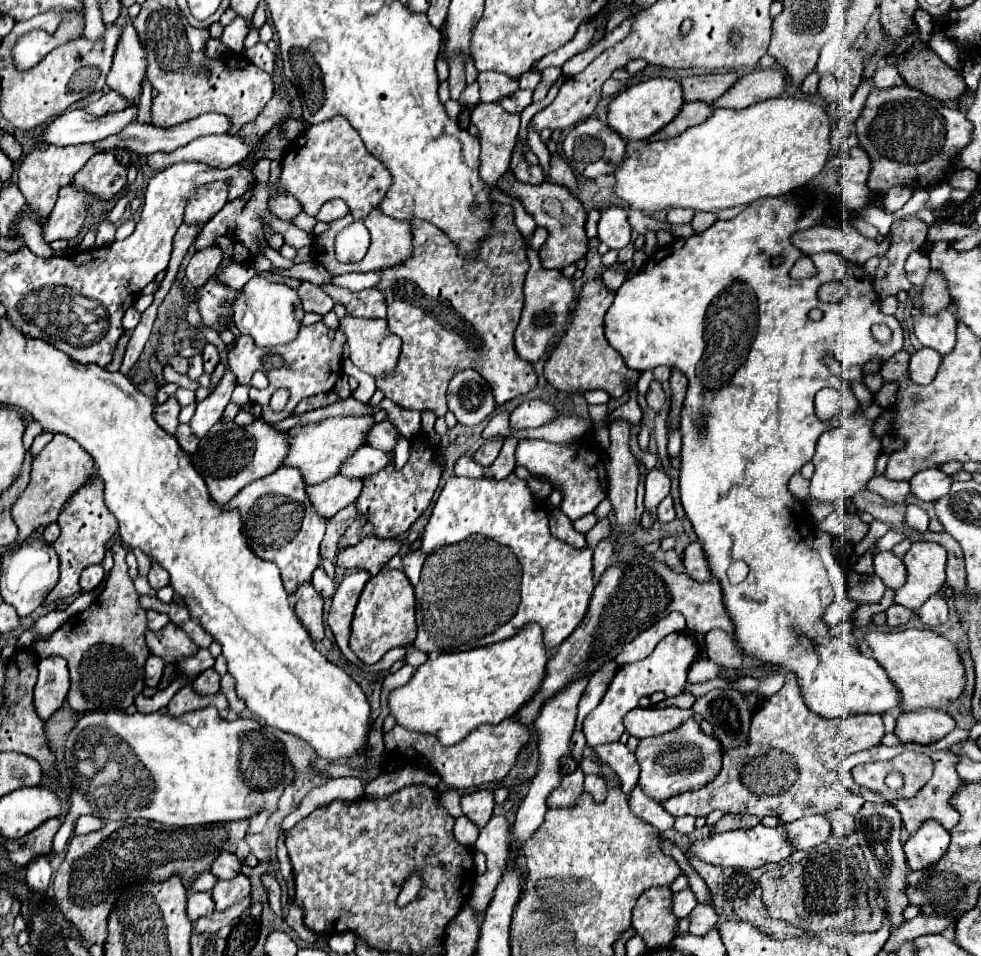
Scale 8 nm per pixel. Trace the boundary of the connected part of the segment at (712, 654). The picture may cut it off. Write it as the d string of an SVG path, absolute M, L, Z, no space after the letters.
M710 630L706 634L706 650L708 658L724 668L740 668L742 666L742 652L738 650L732 636L722 630Z

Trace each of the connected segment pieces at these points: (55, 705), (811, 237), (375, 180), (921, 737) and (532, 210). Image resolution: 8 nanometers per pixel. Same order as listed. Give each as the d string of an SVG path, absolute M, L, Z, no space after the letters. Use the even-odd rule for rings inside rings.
M54 656L54 664L50 664L52 658L38 662L38 678L34 688L34 708L42 720L48 720L66 700L70 678L66 660L60 656Z
M814 226L808 230L800 230L792 234L792 244L796 244L796 248L800 248L804 254L816 254L816 252L838 252L844 258L856 262L856 264L864 264L868 258L872 256L884 256L886 248L889 248L891 234L888 233L884 240L878 244L876 240L868 240L862 234L858 234L854 228L850 226L836 226L836 228L828 228L828 226Z
M342 116L310 126L308 132L292 140L282 160L280 186L300 200L306 214L316 214L324 202L342 198L350 214L356 220L364 220L376 208L380 196L386 196L390 182L390 172L368 154L360 136L354 134L354 128ZM374 190L380 194L372 194Z
M920 708L916 712L900 712L894 734L900 742L932 744L954 730L954 720L944 710Z
M508 170L498 182L496 186L508 194L508 196L516 196L522 206L526 208L526 212L536 220L538 226L544 226L550 236L544 242L544 246L540 248L540 260L544 268L566 268L570 264L576 264L578 260L586 258L588 254L588 236L586 236L586 210L582 206L582 202L564 186L558 186L554 182L542 182L540 186L532 186L532 184L524 184L518 182L514 178L514 172Z

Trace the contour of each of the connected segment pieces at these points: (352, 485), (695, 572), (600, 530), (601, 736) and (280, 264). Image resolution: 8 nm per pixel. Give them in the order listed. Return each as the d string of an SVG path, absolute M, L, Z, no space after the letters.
M332 476L316 486L306 486L306 494L322 518L334 516L338 510L352 504L362 488L362 480L352 480L346 476Z
M692 542L690 546L686 546L686 550L682 552L682 562L686 568L686 574L698 582L706 582L712 580L712 574L708 570L708 562L704 558L704 550L700 542Z
M602 518L588 534L586 534L586 542L588 542L588 546L590 548L596 548L596 544L600 542L600 540L606 540L608 536L610 536L610 532L612 532L612 528L610 528L610 522L608 522L608 518Z
M676 632L666 636L656 648L654 652L640 660L640 662L632 662L622 666L614 680L610 682L602 702L586 716L584 720L584 736L586 736L586 744L590 746L598 746L598 744L608 744L608 742L618 742L618 738L622 736L624 728L622 728L622 716L626 712L630 712L632 708L636 708L638 700L642 696L650 696L654 692L664 692L666 696L676 696L682 692L682 688L686 686L686 676L688 676L688 668L692 666L694 658L698 656L698 644L696 640L686 634L686 632Z
M268 243L264 245L264 256L267 257L271 261L272 265L277 268L288 269L294 265L292 260L283 258L280 253L275 252Z

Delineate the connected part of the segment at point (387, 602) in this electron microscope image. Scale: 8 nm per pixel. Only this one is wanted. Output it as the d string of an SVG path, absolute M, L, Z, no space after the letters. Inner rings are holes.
M384 568L366 584L352 620L350 648L364 664L376 664L390 648L408 646L416 638L416 598L408 576L402 570Z

